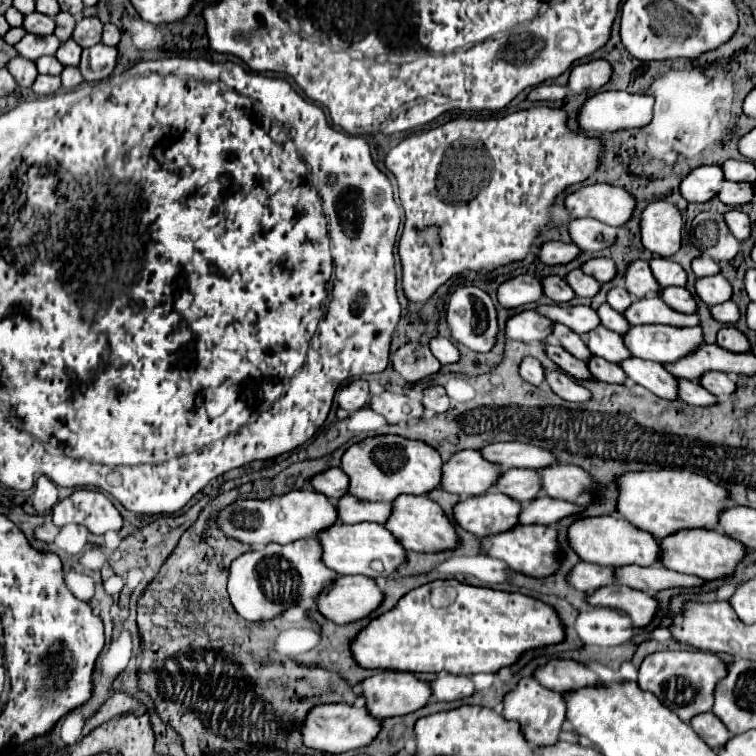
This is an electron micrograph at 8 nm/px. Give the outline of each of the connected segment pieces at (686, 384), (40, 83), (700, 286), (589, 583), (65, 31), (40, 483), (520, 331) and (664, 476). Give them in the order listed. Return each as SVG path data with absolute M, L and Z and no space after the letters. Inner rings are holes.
M677 378L677 396L679 396L679 400L683 400L691 406L711 406L717 402L717 398L713 394L709 394L699 382L683 380L683 378Z
M37 76L37 80L33 82L31 90L39 96L47 96L47 94L55 94L61 90L61 78L59 76Z
M721 274L707 276L707 278L697 278L695 290L697 290L697 296L707 306L715 306L715 304L721 304L721 302L731 298L731 284Z
M581 560L567 574L567 582L581 592L593 592L595 588L613 582L613 572L611 572L611 568L603 568L599 564Z
M59 12L59 14L55 16L55 36L57 36L61 42L65 42L65 40L71 38L73 28L75 28L75 20L73 20L73 16L71 16L69 12Z
M41 476L35 484L35 492L33 492L33 506L39 514L49 512L49 508L53 508L57 504L57 486L47 478Z
M523 310L507 318L505 334L507 338L521 342L543 342L551 334L551 324L545 316L539 316L533 310Z
M657 470L657 472L625 472L623 476L617 476L617 512L635 528L651 532L657 540L683 528L717 528L717 516L725 508L723 500L727 498L727 492L707 480L705 476L687 472L687 470Z

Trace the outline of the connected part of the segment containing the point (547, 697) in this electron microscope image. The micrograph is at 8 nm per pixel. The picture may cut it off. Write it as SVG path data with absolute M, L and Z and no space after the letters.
M521 678L521 682L511 688L503 700L503 716L507 720L515 720L521 724L521 734L525 736L527 744L537 750L539 746L555 744L561 724L565 720L565 704L559 692L543 688L535 678Z

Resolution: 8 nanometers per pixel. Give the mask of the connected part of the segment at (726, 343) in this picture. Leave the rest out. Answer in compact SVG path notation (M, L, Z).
M723 326L717 332L717 342L721 348L731 350L731 352L747 352L751 350L751 344L747 342L745 334L741 330L737 330L735 326Z

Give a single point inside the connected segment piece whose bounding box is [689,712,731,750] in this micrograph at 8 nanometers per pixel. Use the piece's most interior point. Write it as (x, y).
(707, 726)

